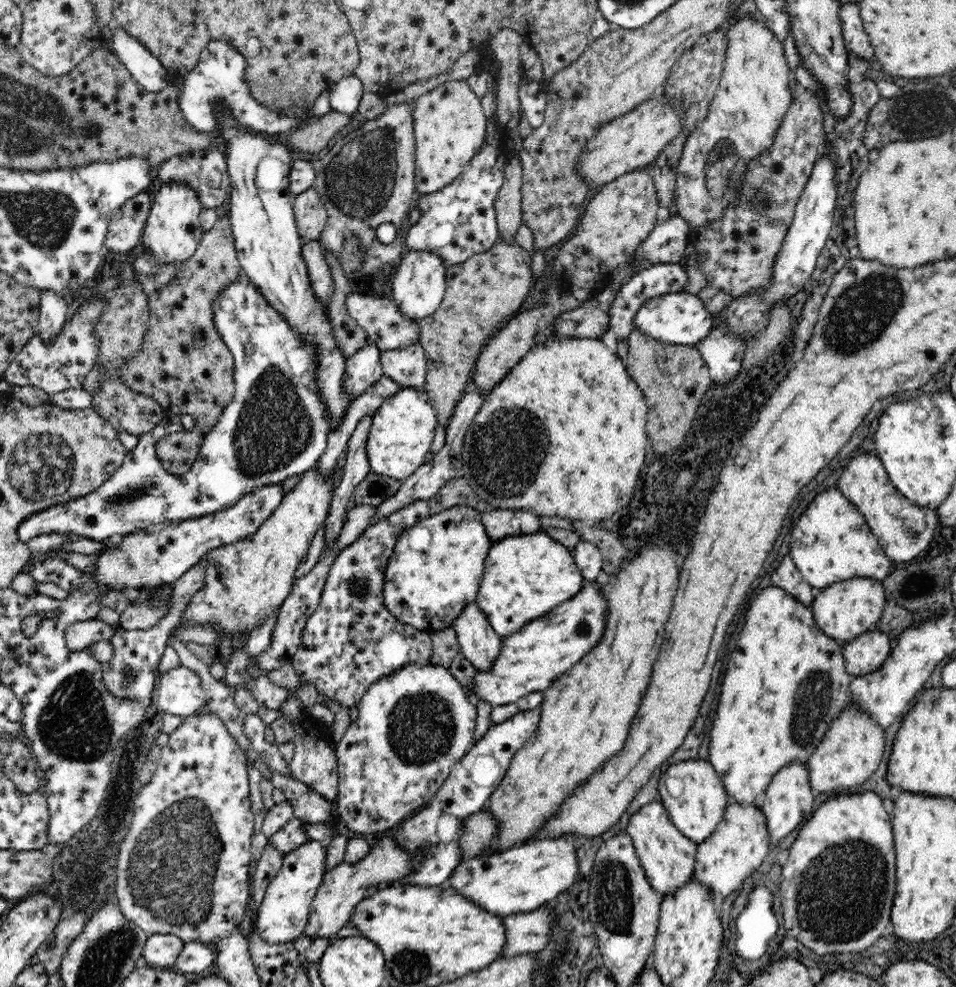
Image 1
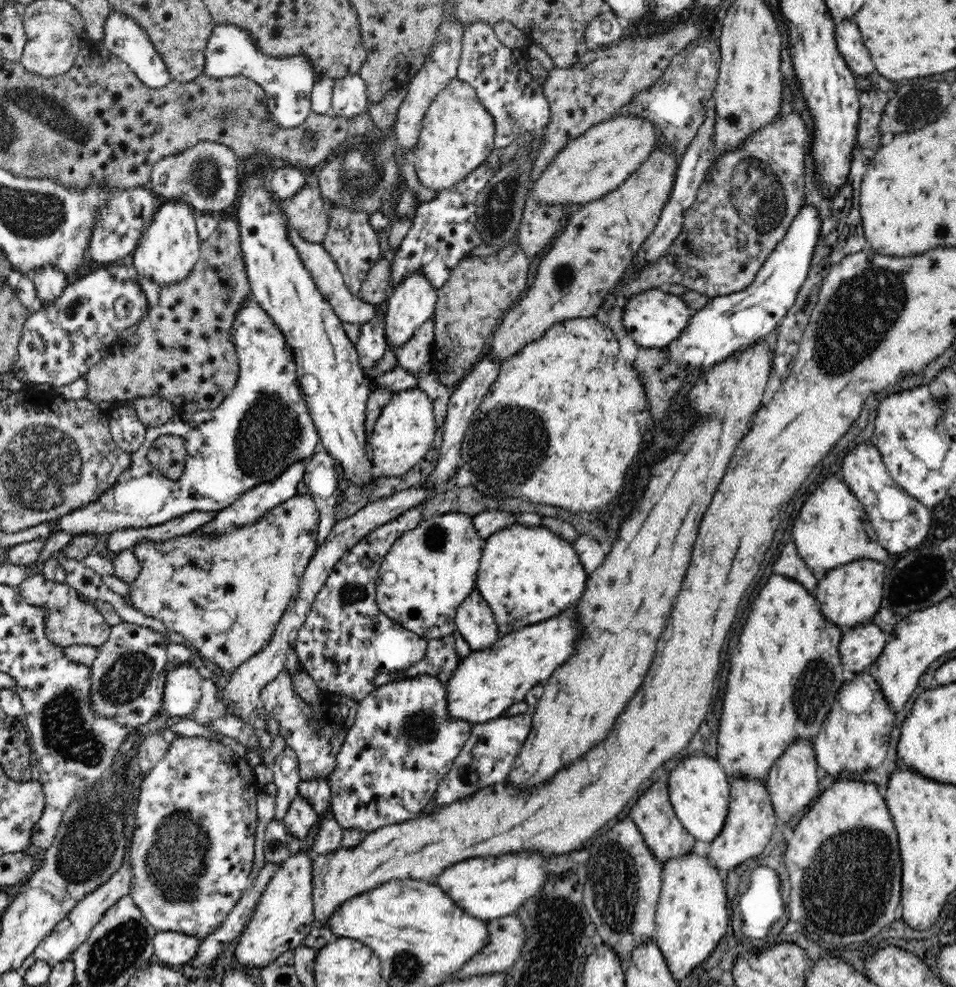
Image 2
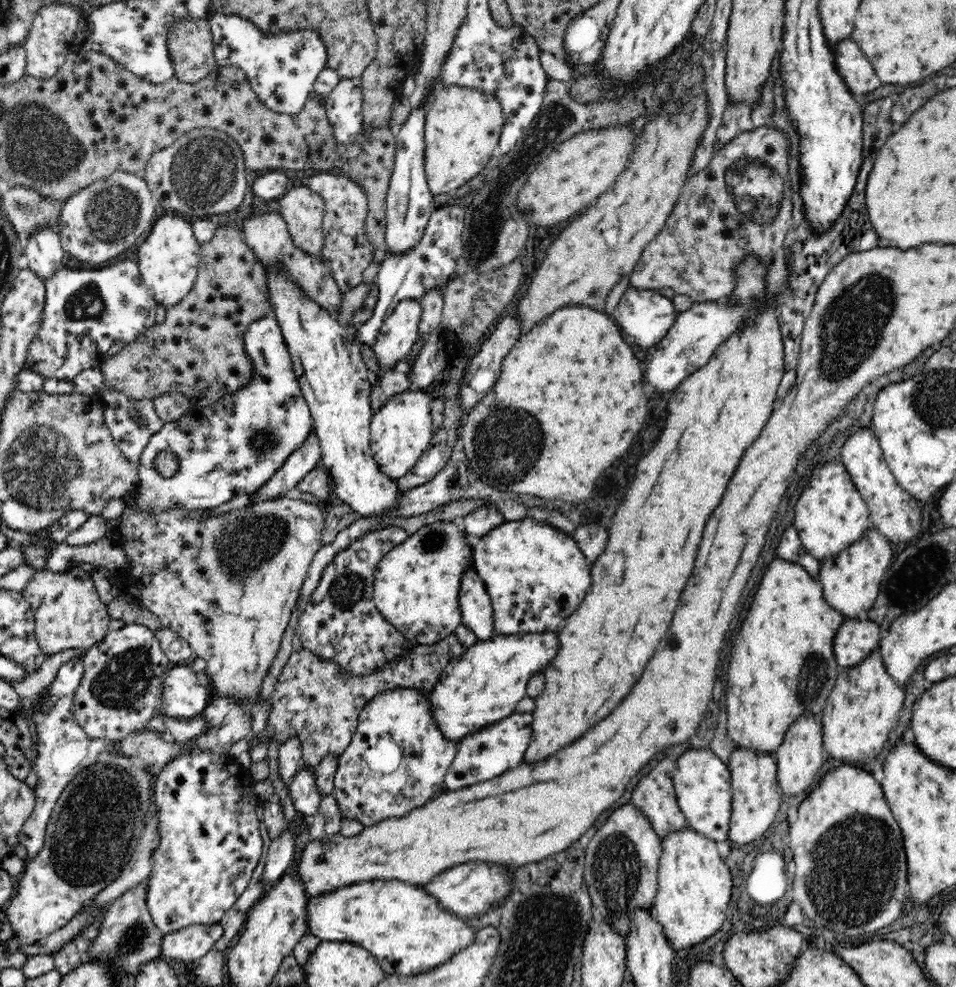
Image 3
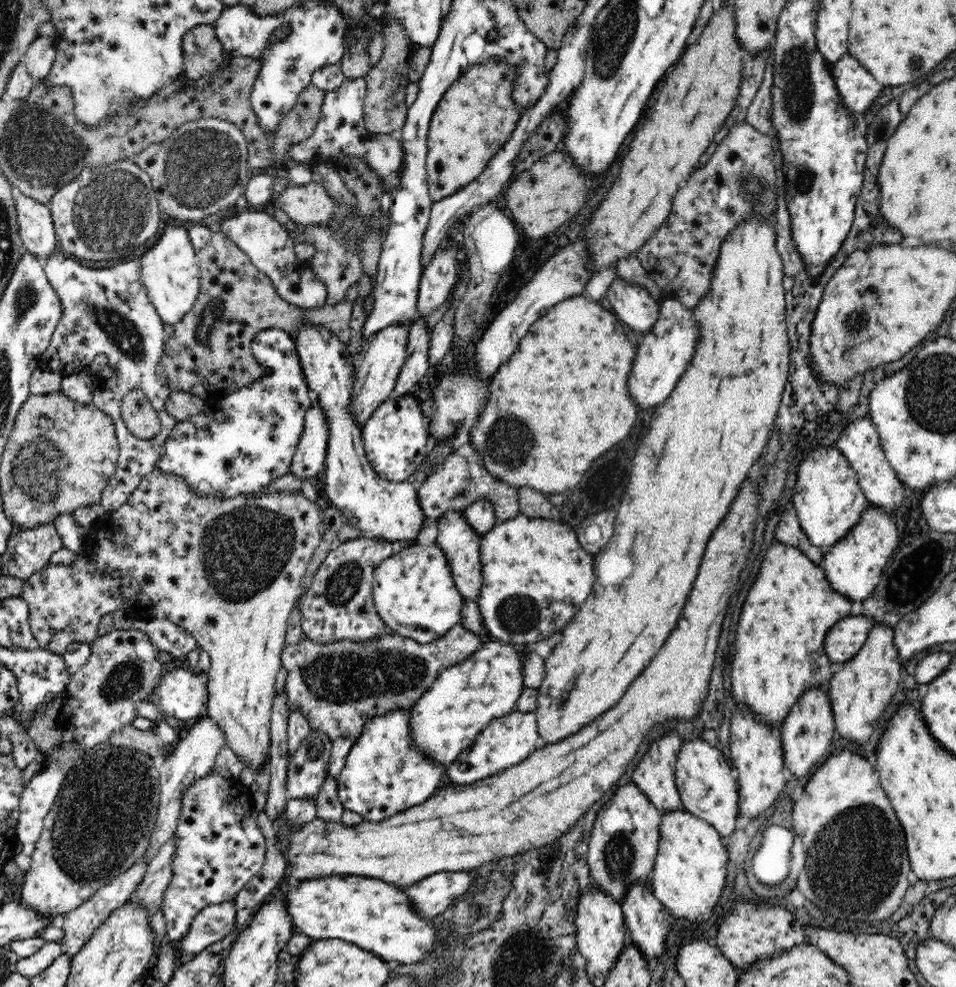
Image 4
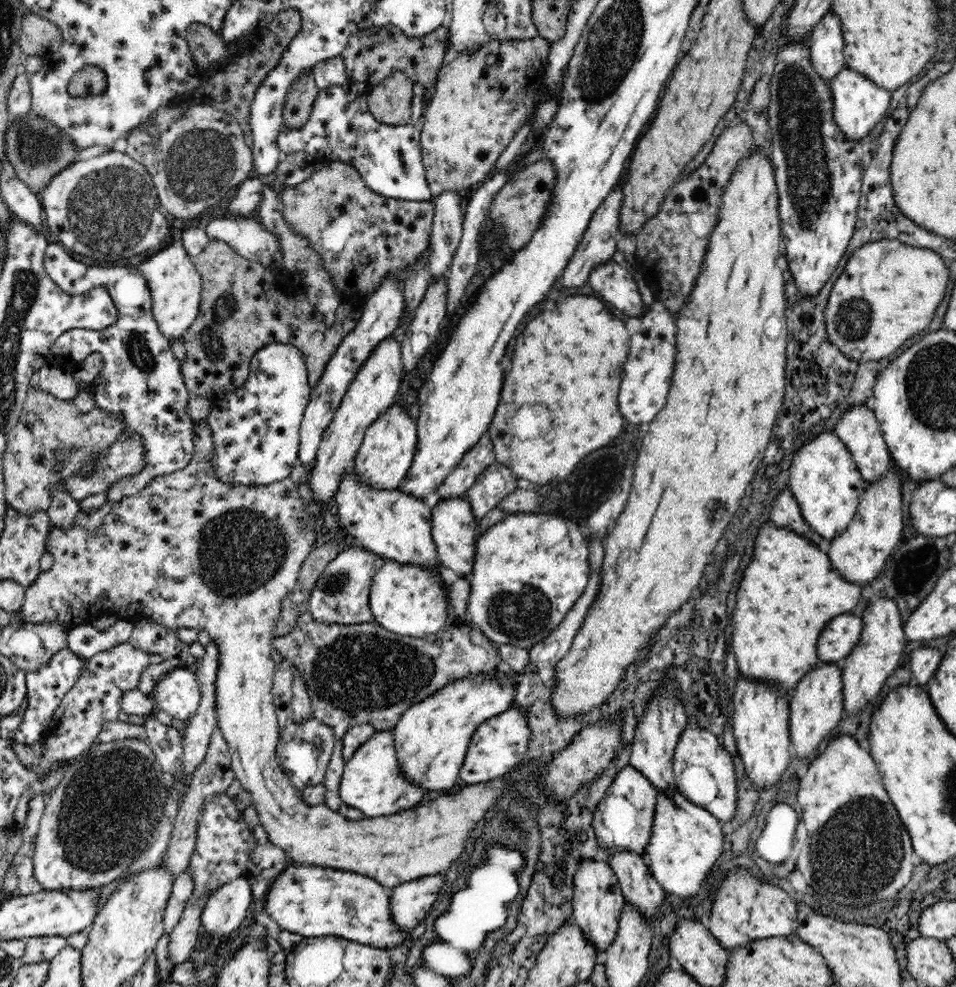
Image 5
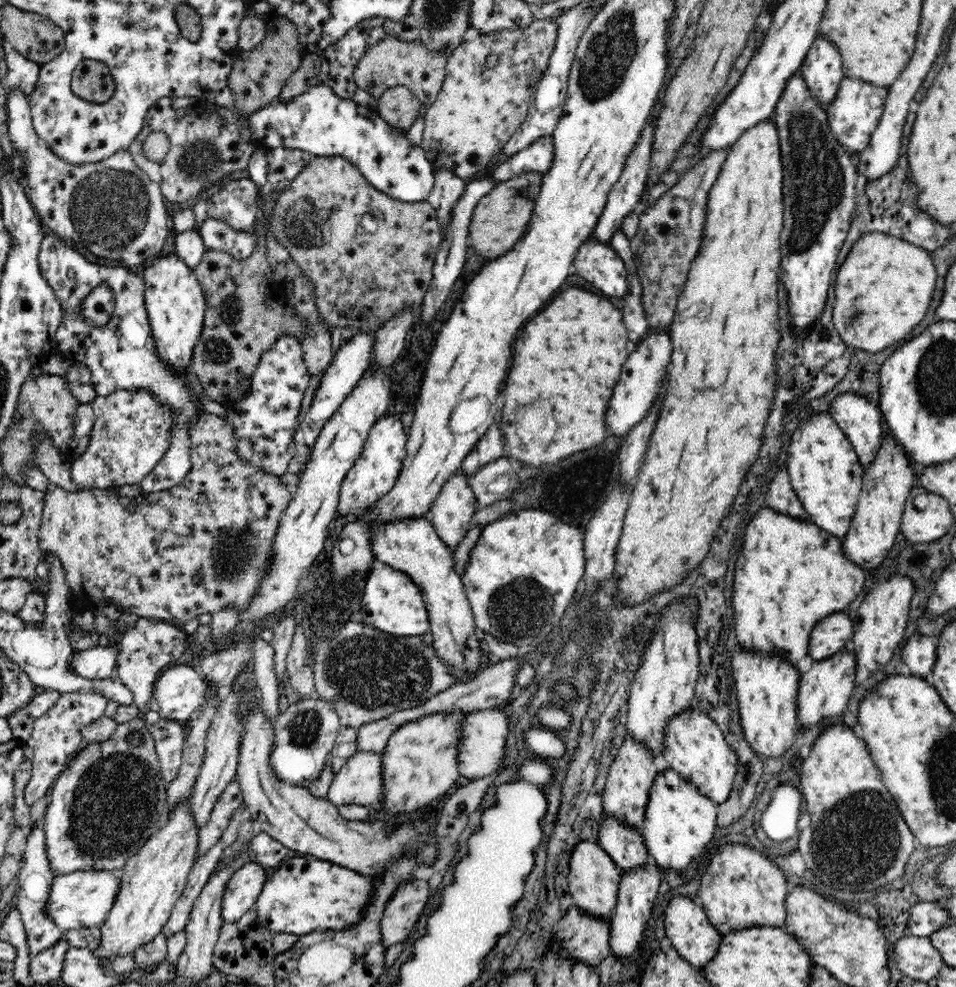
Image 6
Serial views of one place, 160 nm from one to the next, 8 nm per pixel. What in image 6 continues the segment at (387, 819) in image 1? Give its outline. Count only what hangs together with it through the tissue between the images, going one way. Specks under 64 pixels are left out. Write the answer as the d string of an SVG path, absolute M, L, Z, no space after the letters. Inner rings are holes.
M372 750L354 753L335 774L327 799L337 807L357 804L383 809L382 752Z

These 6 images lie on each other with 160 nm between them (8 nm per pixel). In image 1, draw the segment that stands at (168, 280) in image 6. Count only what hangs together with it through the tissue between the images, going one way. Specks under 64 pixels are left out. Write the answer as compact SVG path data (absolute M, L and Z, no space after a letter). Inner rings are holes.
M162 182L150 209L142 235L145 248L162 259L162 265L179 265L184 259L190 258L203 235L200 220L203 206L196 191L185 182Z

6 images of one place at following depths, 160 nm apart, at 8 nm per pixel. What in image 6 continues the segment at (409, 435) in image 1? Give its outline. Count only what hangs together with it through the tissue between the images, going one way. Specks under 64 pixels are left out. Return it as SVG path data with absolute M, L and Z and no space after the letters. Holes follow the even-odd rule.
M391 415L376 421L376 424L369 431L360 459L356 460L344 478L337 512L342 516L350 516L354 512L360 512L362 508L372 506L378 499L391 492L396 480L400 477L400 471L407 454L407 446L408 434L406 434L406 428L402 426L400 418Z

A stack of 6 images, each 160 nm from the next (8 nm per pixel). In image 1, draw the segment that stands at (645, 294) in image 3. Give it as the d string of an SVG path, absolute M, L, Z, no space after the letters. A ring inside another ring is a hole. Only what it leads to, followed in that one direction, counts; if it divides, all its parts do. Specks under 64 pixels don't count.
M670 293L647 300L635 316L635 326L648 336L665 343L671 347L683 345L696 345L704 340L713 329L714 313L704 306L703 300L697 294Z

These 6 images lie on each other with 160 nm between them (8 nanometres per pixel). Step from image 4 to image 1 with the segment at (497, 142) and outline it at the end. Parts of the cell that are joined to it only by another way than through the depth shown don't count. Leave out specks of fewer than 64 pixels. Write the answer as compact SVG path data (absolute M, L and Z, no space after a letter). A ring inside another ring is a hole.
M446 81L411 101L414 127L415 187L420 194L438 192L454 182L483 146L487 116L481 100L463 81Z

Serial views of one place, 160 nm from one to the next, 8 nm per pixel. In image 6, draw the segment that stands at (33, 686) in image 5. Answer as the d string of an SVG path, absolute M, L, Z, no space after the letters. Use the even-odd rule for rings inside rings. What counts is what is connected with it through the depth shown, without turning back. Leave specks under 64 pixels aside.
M94 646L86 650L72 650L70 669L88 679L108 679L117 668L117 654L114 647Z

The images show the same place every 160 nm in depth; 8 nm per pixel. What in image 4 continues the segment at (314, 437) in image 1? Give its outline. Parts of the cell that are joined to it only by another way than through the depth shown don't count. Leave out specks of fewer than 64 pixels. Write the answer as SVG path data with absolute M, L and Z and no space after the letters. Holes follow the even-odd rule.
M264 328L256 332L252 339L251 351L265 371L264 376L243 386L240 391L219 399L217 406L208 404L200 414L186 421L177 421L177 426L165 440L161 456L154 466L165 476L184 478L189 490L201 498L226 499L248 495L259 492L274 480L285 476L302 437L307 410L314 403L306 386L292 335L281 328Z

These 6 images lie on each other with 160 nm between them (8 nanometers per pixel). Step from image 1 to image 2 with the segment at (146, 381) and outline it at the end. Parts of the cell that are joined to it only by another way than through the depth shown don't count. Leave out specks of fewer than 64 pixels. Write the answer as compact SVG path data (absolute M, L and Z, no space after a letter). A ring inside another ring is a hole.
M233 219L218 222L216 230L201 241L200 258L186 278L163 285L158 304L148 309L136 332L113 343L112 352L96 362L85 374L87 399L93 403L100 400L113 403L130 402L142 396L160 397L172 403L181 414L188 411L211 411L232 392L238 380L239 360L230 340L230 328L240 304L251 296L240 250L240 231ZM164 434L151 444L147 460L170 480L179 480L188 460L186 440L180 436Z

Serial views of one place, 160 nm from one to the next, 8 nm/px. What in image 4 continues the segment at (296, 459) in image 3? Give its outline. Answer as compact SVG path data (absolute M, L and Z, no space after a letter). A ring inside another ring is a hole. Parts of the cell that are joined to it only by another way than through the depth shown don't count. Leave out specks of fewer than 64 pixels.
M314 400L307 410L304 431L287 474L294 479L311 479L317 476L325 464L328 428L327 417L322 413L320 403Z

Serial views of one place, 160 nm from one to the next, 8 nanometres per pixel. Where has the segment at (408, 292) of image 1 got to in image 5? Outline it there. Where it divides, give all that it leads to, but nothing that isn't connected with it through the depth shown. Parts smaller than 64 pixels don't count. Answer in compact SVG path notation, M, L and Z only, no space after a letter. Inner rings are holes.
M394 336L384 338L370 352L368 360L362 364L355 379L341 400L338 410L334 413L328 430L324 432L322 444L318 448L315 464L310 469L310 487L318 497L318 506L324 506L328 500L334 499L339 488L342 472L355 467L355 457L364 441L367 429L376 421L382 412L386 412L398 394L402 380L403 360L401 359L400 339Z

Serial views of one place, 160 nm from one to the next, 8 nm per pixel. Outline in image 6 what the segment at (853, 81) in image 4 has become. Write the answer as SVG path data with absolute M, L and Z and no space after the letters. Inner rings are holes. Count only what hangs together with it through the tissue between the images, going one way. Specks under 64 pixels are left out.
M844 76L840 80L834 100L826 106L827 117L832 132L848 152L861 152L868 146L873 132L879 125L887 94L887 87L873 85L858 78Z

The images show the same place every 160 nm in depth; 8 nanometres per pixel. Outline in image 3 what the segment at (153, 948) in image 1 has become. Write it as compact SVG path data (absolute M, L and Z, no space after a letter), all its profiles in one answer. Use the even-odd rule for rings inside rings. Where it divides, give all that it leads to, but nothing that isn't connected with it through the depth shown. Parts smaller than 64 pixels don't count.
M190 926L163 937L161 951L164 959L174 964L178 962L197 962L223 936L223 927Z

